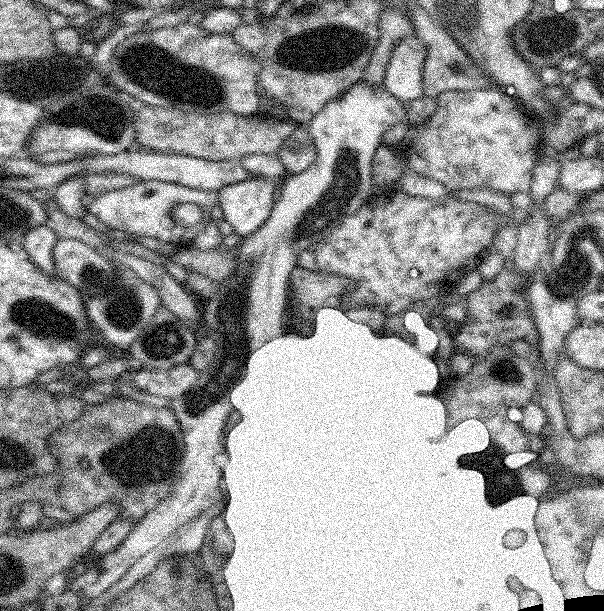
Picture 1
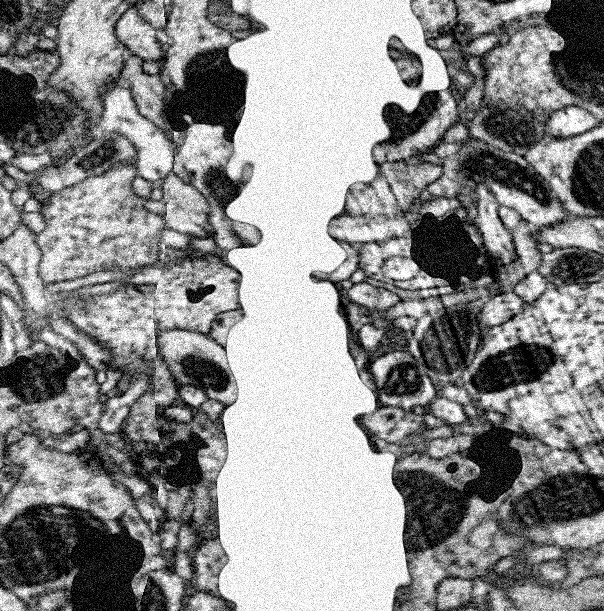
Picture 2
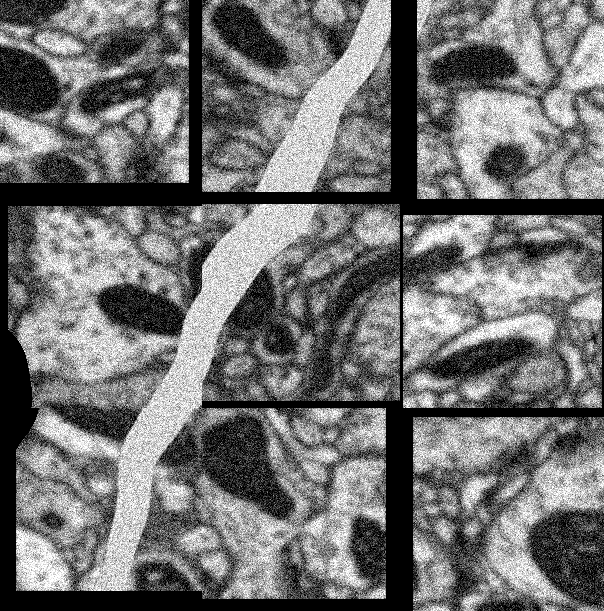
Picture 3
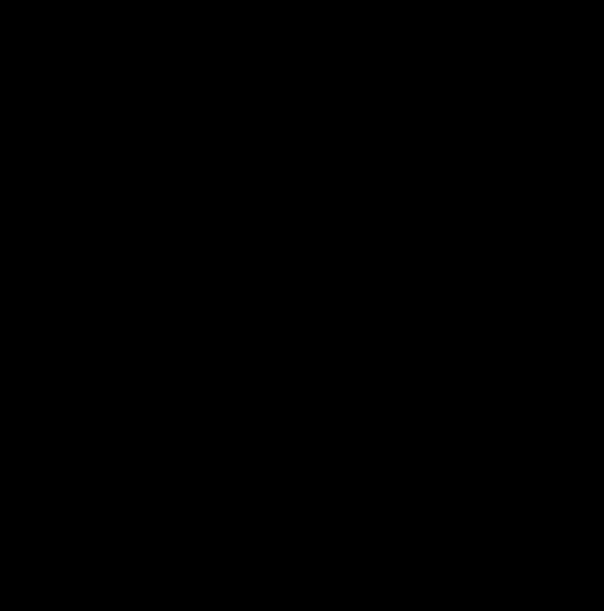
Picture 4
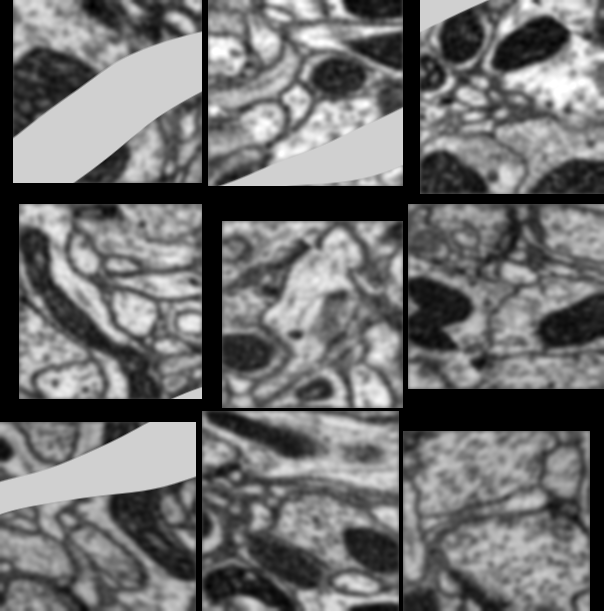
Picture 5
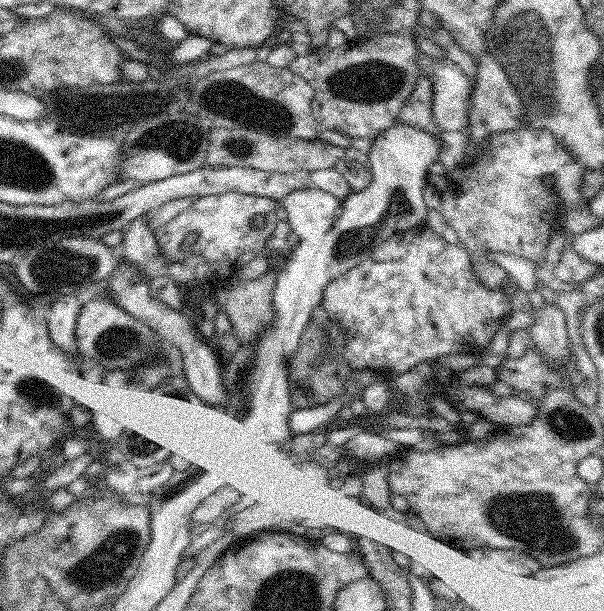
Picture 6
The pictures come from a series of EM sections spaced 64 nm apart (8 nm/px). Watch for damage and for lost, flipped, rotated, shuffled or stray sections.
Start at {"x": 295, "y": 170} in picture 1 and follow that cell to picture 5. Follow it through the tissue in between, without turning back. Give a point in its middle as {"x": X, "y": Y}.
{"x": 85, "y": 258}

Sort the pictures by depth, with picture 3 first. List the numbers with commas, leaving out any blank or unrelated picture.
3, 2, 5, 1, 6

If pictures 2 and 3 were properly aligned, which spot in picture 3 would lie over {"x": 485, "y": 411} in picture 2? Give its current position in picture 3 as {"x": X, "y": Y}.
{"x": 166, "y": 351}

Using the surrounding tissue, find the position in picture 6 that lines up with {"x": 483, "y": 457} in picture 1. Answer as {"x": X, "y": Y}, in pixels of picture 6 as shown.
{"x": 544, "y": 505}

